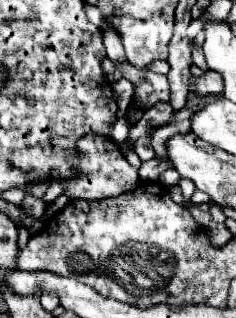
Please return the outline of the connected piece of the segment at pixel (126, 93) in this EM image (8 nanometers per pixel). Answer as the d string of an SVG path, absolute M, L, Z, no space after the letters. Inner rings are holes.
M120 79L118 83L114 83L114 95L116 95L116 103L118 103L118 111L116 111L116 119L122 119L126 115L128 105L134 99L134 85L126 79Z

